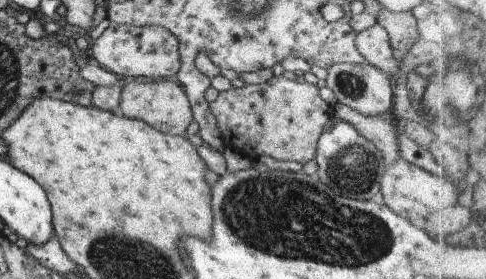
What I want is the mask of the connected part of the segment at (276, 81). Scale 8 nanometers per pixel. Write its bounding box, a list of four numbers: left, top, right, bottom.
[209,75,331,165]

